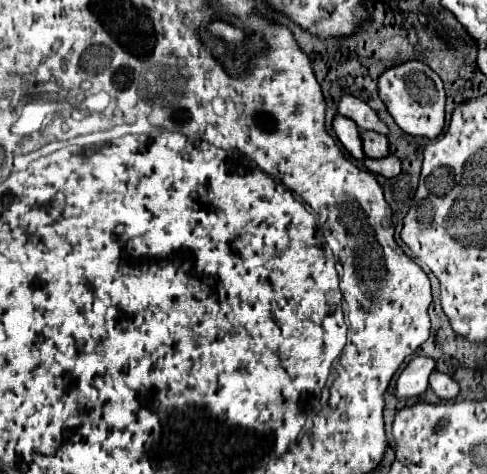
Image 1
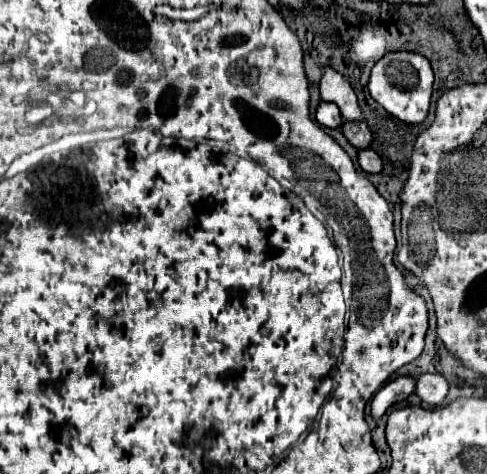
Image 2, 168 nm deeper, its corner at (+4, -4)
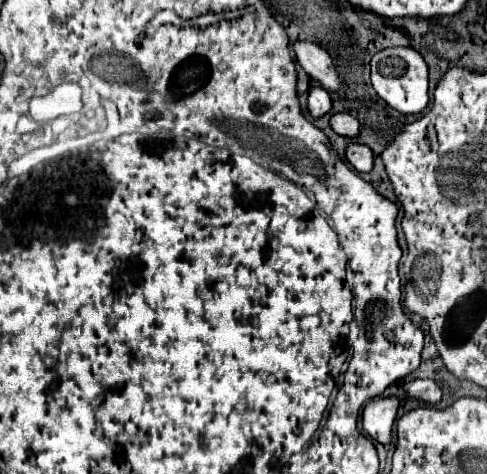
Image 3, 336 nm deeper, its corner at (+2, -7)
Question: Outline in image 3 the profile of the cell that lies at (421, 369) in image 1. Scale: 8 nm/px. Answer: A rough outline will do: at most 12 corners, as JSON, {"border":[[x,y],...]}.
{"border":[[396,397],[366,405],[362,425],[382,445],[392,441]]}

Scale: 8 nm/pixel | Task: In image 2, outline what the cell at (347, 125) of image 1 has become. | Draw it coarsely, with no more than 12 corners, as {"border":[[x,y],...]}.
{"border":[[320,102],[316,120],[320,126],[340,130],[340,110],[332,102]]}

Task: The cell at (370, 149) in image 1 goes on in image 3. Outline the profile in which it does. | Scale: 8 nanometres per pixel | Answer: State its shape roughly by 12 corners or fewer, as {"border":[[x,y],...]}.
{"border":[[334,113],[330,127],[338,135],[358,135],[358,121],[350,113]]}

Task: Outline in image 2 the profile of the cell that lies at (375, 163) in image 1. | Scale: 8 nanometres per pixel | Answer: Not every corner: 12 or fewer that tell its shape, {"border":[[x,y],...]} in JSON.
{"border":[[372,148],[358,152],[364,172],[380,174],[384,162]]}

